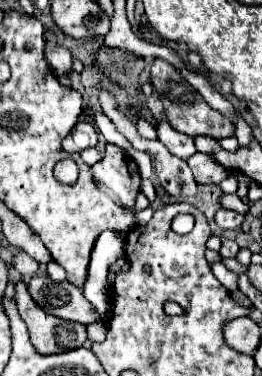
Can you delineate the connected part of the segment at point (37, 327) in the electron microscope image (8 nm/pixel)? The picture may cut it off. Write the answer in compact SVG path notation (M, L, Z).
M24 282L16 284L16 304L22 320L28 326L30 342L40 354L60 354L76 350L84 344L86 326L48 316L42 308L34 304Z

